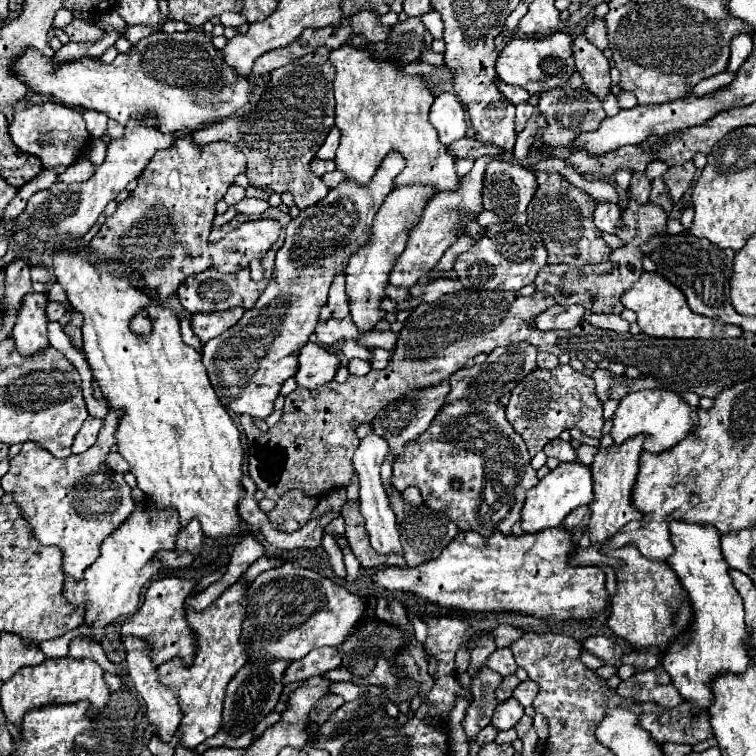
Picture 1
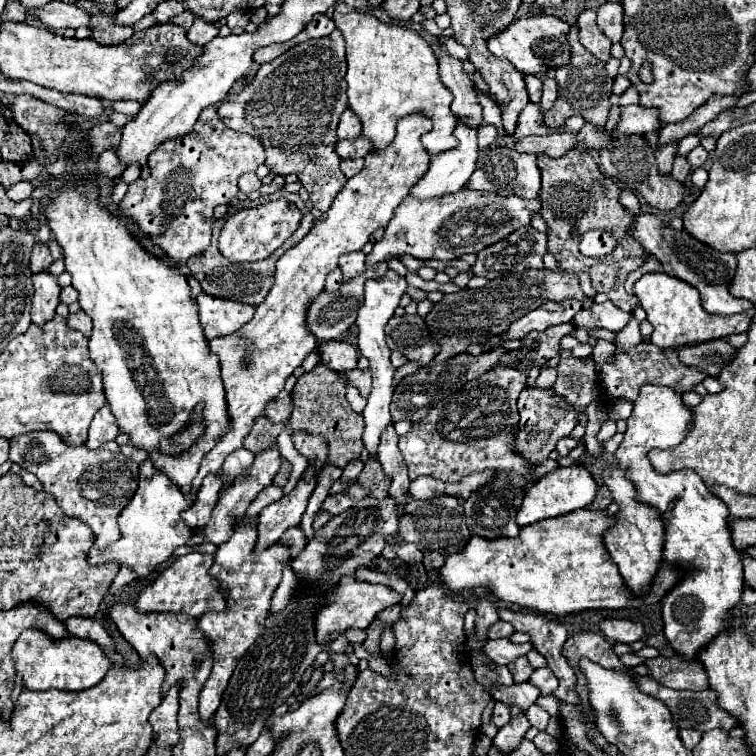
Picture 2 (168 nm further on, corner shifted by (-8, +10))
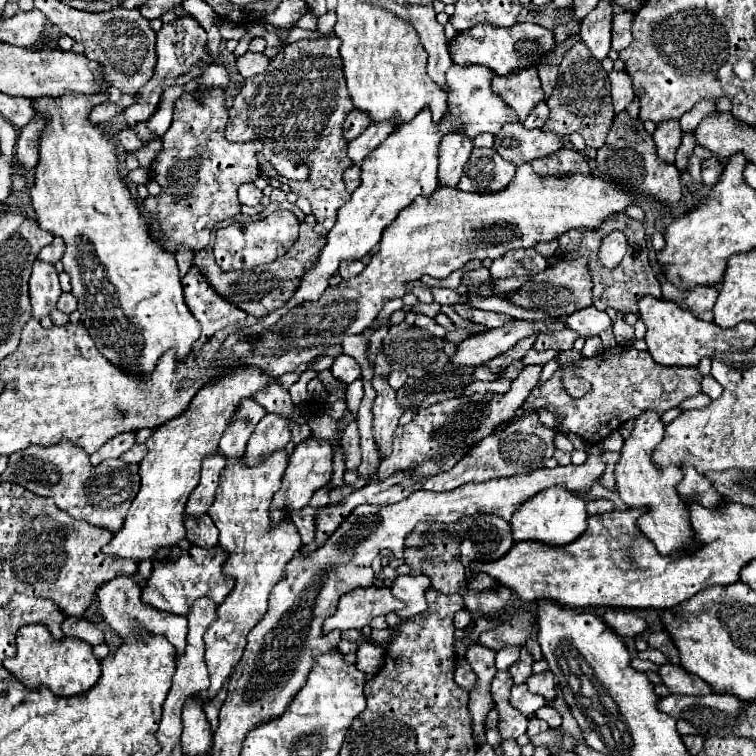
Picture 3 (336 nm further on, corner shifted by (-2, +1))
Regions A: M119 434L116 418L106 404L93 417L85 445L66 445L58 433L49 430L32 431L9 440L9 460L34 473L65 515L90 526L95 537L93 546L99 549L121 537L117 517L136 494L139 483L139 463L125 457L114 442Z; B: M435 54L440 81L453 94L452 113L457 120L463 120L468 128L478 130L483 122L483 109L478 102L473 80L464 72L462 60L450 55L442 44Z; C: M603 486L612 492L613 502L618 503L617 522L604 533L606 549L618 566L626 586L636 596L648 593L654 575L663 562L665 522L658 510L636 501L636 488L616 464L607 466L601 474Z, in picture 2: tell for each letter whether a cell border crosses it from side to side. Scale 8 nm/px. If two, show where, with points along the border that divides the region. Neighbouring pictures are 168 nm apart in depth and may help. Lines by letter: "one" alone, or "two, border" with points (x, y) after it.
A: two, border (113, 441), (108, 441), (93, 449), (84, 446)
B: one
C: one

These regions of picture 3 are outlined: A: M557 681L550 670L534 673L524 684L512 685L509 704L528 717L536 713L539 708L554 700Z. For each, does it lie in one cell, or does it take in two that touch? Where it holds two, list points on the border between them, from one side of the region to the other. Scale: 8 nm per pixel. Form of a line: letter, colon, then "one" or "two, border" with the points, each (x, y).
A: two, border (525, 682), (525, 686), (531, 692), (541, 695), (547, 701)

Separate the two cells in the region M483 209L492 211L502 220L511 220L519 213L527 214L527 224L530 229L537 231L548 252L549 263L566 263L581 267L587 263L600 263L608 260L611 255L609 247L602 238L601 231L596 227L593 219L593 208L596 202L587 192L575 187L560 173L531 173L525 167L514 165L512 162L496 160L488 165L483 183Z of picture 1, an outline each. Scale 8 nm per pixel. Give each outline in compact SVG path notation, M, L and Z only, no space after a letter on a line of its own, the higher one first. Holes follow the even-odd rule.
M496 160L488 165L483 183L483 209L492 211L502 220L511 220L513 216L527 211L528 204L534 198L537 190L536 174L525 167L514 165L512 162Z
M538 172L537 190L528 204L527 224L537 231L548 252L549 263L566 263L581 267L587 263L600 263L611 255L609 247L602 238L601 231L593 219L593 208L596 202L587 192L575 187L560 173Z

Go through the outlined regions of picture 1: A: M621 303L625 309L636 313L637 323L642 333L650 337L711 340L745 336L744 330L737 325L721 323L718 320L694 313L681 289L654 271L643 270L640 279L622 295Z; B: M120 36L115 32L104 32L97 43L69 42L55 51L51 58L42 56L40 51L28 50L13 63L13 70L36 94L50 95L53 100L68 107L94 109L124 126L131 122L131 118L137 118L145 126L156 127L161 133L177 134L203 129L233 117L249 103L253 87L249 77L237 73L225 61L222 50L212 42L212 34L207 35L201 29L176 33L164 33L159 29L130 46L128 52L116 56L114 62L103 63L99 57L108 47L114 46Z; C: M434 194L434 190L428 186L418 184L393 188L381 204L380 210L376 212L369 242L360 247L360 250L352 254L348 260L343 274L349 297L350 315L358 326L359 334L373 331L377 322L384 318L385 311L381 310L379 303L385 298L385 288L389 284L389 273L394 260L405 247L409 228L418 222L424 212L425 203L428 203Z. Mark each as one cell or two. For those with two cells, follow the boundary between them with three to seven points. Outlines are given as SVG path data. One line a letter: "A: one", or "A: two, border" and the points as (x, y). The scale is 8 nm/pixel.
A: one
B: two, border (51, 57), (58, 64), (83, 57), (98, 58)
C: one

